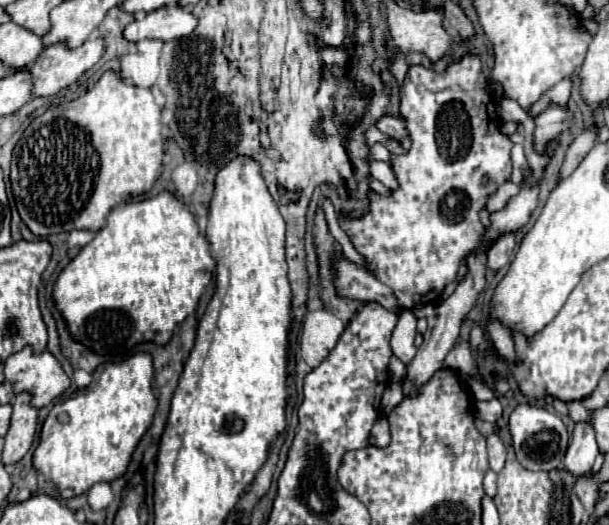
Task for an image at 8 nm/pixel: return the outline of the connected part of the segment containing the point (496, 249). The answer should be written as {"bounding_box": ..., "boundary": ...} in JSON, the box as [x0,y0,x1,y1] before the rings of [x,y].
{"bounding_box":[488,234,516,272],"boundary":[[[504,234],[500,236],[492,248],[488,250],[488,268],[498,272],[500,268],[504,268],[508,262],[510,262],[510,256],[514,252],[514,246],[516,246],[516,240],[514,240],[514,234]]]}

